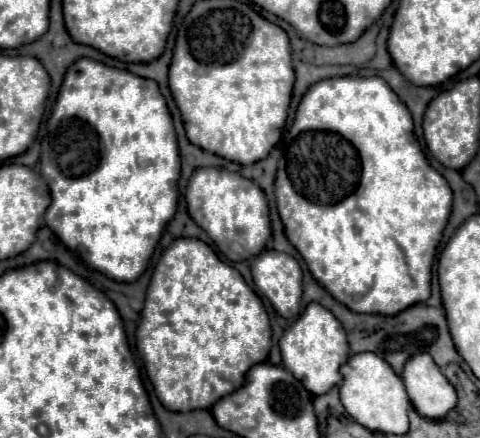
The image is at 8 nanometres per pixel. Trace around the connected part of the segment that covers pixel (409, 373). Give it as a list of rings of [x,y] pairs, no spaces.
[[[416,354],[406,362],[402,380],[412,406],[420,416],[440,420],[456,406],[456,390],[430,354]]]

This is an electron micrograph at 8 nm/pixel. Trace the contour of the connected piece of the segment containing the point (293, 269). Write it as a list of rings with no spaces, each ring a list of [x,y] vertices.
[[[264,250],[252,258],[250,270],[254,284],[270,300],[280,316],[298,316],[298,302],[302,296],[302,270],[296,258],[284,252]]]

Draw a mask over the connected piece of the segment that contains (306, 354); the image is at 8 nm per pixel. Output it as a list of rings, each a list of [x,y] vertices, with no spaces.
[[[312,302],[280,338],[280,352],[284,368],[290,370],[294,378],[298,378],[306,386],[308,392],[320,396],[342,382],[340,366],[348,360],[346,332],[330,310]]]

